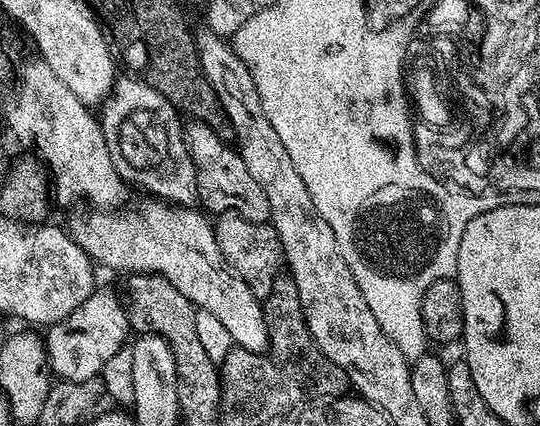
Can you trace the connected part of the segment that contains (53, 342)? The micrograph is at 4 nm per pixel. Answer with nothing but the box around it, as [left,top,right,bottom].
[46,292,129,383]

